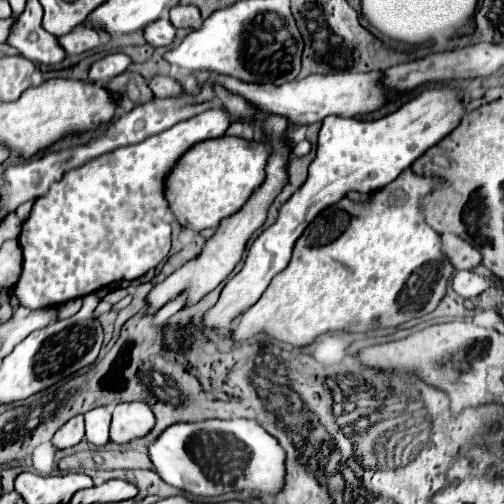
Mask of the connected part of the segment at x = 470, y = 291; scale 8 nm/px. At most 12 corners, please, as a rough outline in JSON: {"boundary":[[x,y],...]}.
{"boundary":[[473,270],[453,278],[453,290],[463,298],[475,298],[491,286],[491,280]]}

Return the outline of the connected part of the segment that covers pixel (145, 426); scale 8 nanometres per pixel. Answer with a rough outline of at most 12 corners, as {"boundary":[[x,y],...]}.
{"boundary":[[145,402],[117,404],[111,440],[125,444],[155,426]]}

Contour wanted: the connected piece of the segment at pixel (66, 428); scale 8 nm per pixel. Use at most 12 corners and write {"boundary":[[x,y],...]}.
{"boundary":[[75,416],[55,432],[55,448],[85,438],[85,418]]}

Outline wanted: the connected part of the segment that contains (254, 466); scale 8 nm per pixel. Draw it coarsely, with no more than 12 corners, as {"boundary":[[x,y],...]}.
{"boundary":[[255,420],[179,422],[147,446],[195,496],[277,492],[285,450]]}

